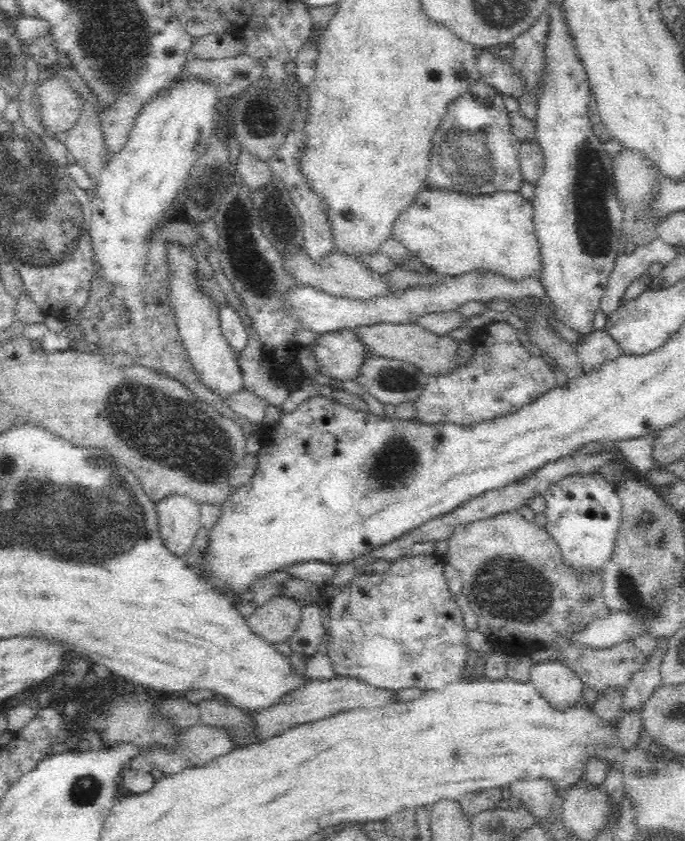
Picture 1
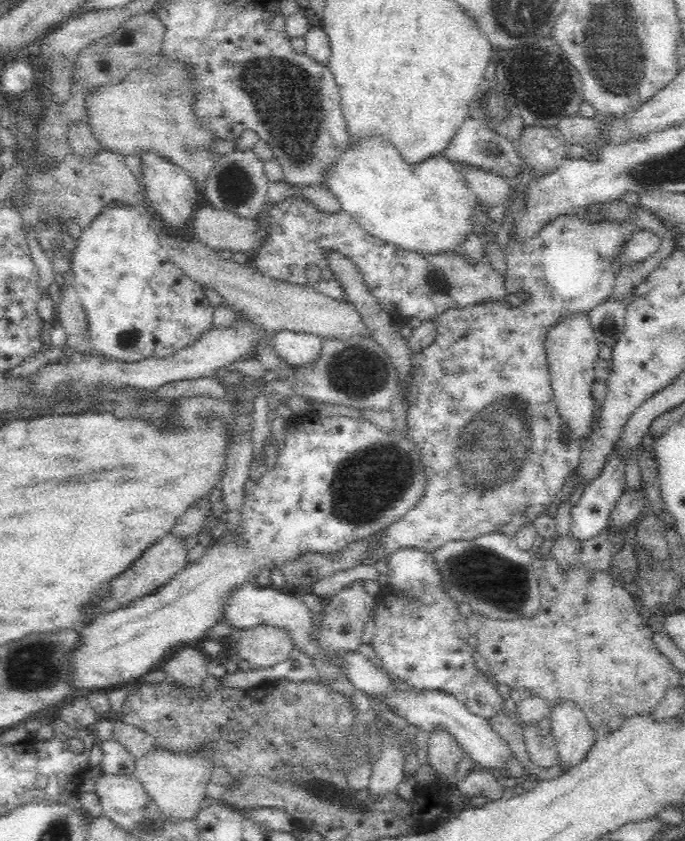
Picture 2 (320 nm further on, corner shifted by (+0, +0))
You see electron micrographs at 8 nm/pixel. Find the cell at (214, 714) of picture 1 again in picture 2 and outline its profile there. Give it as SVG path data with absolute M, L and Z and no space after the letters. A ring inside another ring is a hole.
M191 647L180 650L180 654L174 655L163 666L163 670L179 686L184 686L191 690L204 686L208 658L203 651Z

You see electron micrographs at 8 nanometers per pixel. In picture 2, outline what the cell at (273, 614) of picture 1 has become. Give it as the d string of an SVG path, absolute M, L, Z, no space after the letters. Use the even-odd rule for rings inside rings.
M256 624L241 628L236 644L237 656L253 668L272 666L285 658L293 649L287 630L272 624Z

